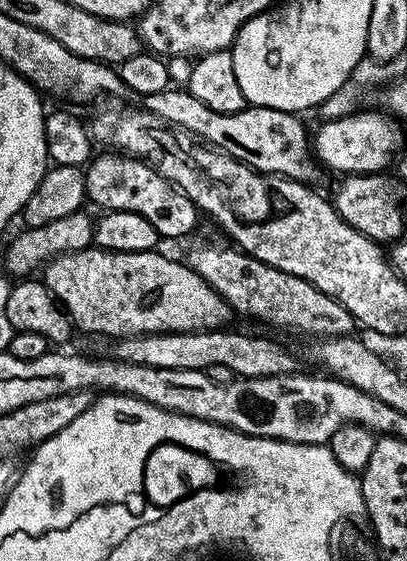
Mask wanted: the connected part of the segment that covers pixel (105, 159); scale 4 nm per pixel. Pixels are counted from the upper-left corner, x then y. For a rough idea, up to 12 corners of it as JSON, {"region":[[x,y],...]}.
{"region":[[93,156],[84,192],[101,210],[134,211],[164,239],[186,236],[196,204],[148,162]]}

